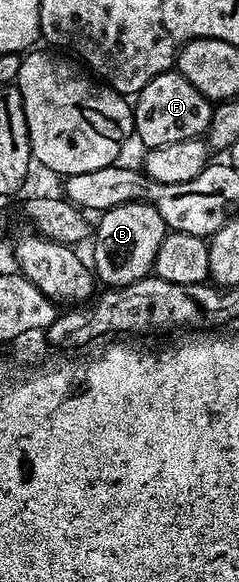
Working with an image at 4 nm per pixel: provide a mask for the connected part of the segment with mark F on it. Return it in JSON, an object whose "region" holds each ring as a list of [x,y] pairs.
{"region":[[[174,69],[160,73],[152,81],[148,81],[148,85],[144,85],[144,89],[138,92],[132,106],[133,134],[138,135],[139,141],[146,149],[205,136],[214,116],[211,100],[205,99],[194,85]]]}

